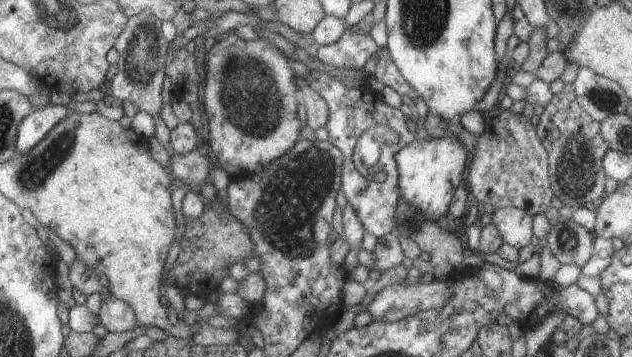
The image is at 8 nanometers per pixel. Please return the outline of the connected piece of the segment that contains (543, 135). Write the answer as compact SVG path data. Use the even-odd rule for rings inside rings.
M571 83L564 84L559 93L551 95L549 102L543 107L535 130L548 156L548 179L552 194L557 196L563 205L575 210L589 202L595 203L596 200L605 196L603 185L607 176L602 169L602 158L608 144L601 136L600 124L579 106Z

